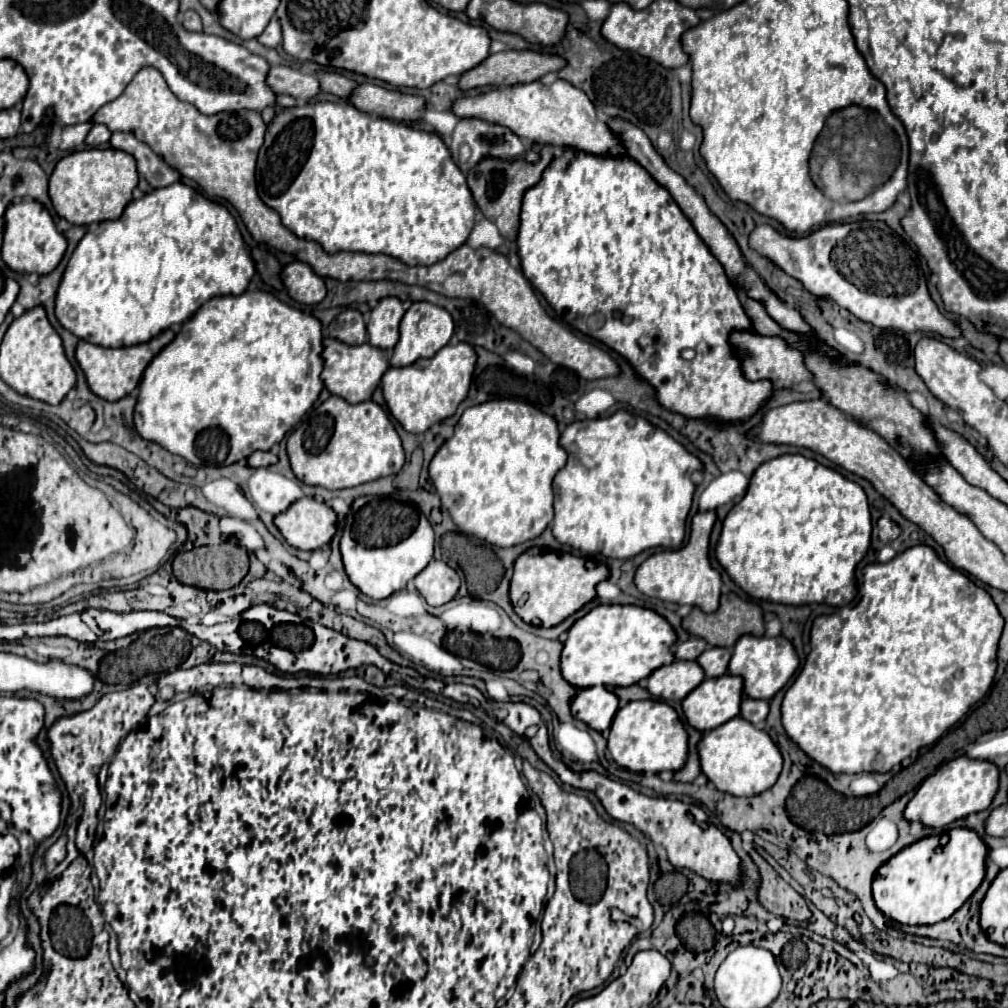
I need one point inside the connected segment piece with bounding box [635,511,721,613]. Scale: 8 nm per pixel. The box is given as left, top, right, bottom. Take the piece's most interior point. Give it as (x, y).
(685, 576)

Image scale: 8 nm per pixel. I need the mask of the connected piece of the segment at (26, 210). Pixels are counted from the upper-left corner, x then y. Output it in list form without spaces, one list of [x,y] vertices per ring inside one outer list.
[[[39,201],[13,203],[7,207],[3,219],[5,219],[5,235],[3,235],[1,257],[13,271],[45,275],[59,265],[67,249],[67,239],[61,233],[57,233],[49,211]]]

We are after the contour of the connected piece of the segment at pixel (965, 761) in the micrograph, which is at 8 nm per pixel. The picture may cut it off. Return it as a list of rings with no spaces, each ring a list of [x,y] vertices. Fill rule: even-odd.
[[[955,757],[947,763],[943,763],[933,775],[929,775],[913,799],[907,803],[903,817],[907,821],[919,821],[925,827],[933,829],[943,829],[949,823],[963,819],[971,813],[983,811],[989,807],[991,799],[995,797],[995,791],[999,787],[999,771],[993,763],[989,761],[977,761],[969,757]]]

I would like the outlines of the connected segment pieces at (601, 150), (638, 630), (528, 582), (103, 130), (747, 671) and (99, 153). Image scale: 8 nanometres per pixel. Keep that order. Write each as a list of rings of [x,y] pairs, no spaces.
[[[557,79],[549,89],[543,89],[537,81],[525,85],[513,85],[507,89],[497,89],[477,97],[465,97],[455,101],[453,113],[457,117],[479,117],[491,123],[501,123],[515,131],[519,137],[537,145],[559,145],[585,151],[597,157],[627,157],[627,147],[615,135],[607,123],[603,123],[591,99],[571,83]]]
[[[597,605],[587,615],[577,619],[567,631],[567,641],[561,651],[561,673],[565,681],[575,685],[577,689],[603,685],[607,689],[635,685],[645,679],[651,671],[669,665],[673,661],[673,645],[677,635],[673,627],[655,611],[637,607],[637,605]]]
[[[521,553],[515,561],[515,571],[509,587],[509,597],[515,613],[529,625],[553,627],[579,611],[587,601],[595,597],[595,585],[609,577],[607,565],[597,563],[593,569],[587,569],[585,563],[585,557],[575,557],[571,553]]]
[[[93,125],[85,143],[91,145],[91,147],[103,147],[103,145],[109,143],[109,139],[111,139],[111,131],[105,125]]]
[[[743,635],[733,647],[733,657],[729,661],[729,673],[743,677],[743,693],[751,699],[771,699],[797,671],[799,659],[793,645],[783,637],[753,637]]]
[[[83,149],[65,155],[53,169],[49,177],[49,197],[53,201],[53,209],[59,217],[73,225],[91,225],[109,219],[119,219],[125,205],[131,201],[131,191],[137,187],[137,169],[135,159],[119,149]]]

